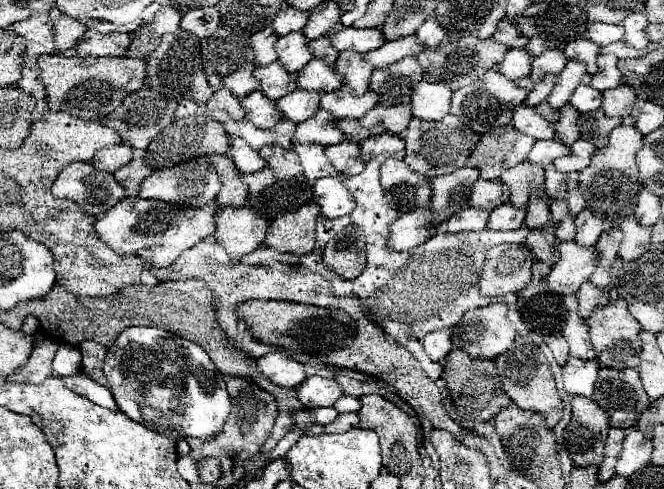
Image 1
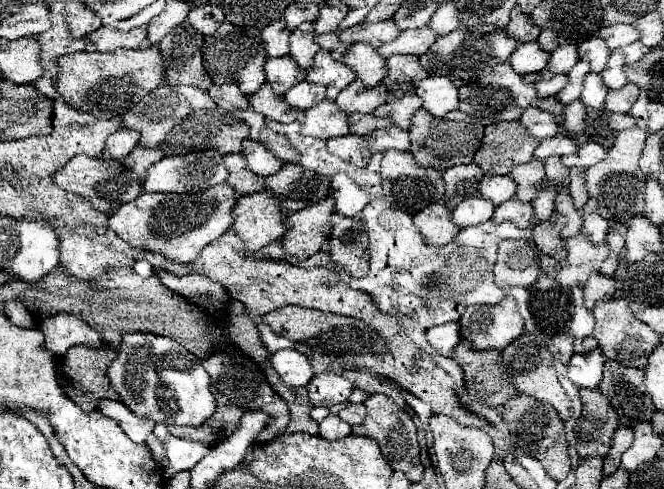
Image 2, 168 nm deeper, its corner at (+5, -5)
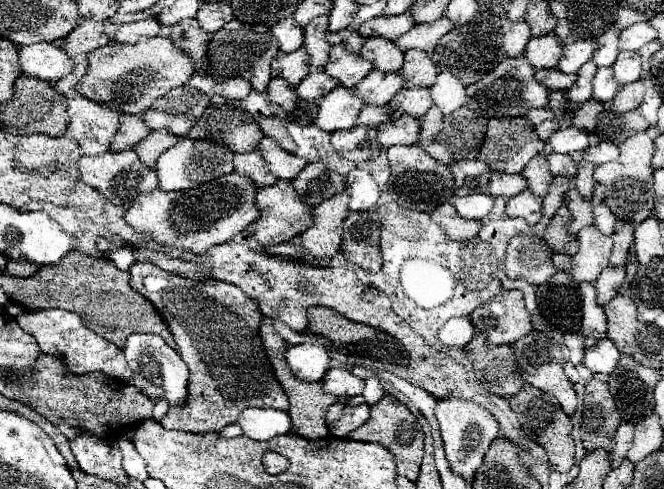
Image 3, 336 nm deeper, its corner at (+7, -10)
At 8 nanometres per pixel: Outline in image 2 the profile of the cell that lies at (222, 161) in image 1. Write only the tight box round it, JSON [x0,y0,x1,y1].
[223,154,263,196]

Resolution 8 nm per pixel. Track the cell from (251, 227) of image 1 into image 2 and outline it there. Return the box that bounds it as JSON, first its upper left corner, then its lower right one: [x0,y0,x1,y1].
[231,190,285,252]

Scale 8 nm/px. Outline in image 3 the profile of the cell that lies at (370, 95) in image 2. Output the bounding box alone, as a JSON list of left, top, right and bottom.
[355,69,403,105]

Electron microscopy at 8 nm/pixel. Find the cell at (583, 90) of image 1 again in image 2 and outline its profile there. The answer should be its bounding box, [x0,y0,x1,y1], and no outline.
[581,72,607,110]

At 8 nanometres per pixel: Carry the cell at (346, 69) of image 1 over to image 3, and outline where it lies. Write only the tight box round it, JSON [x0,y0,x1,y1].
[359,37,405,71]

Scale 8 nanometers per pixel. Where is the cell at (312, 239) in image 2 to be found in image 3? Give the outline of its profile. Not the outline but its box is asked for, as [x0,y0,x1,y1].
[301,191,349,257]

